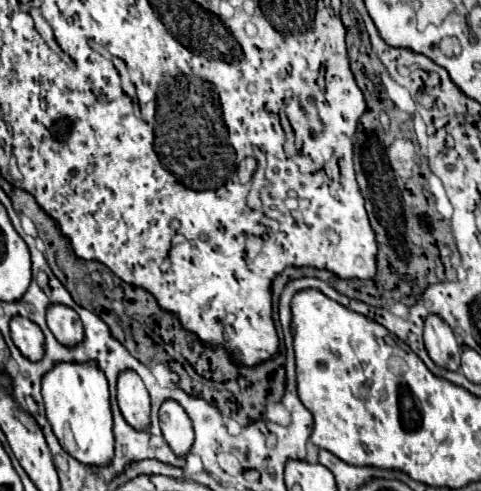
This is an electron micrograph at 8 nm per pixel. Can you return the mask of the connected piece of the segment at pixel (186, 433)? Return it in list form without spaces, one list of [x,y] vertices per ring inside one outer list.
[[[166,399],[160,407],[160,427],[162,435],[172,447],[176,455],[186,455],[194,443],[194,431],[192,431],[192,421],[184,407],[174,401]]]

